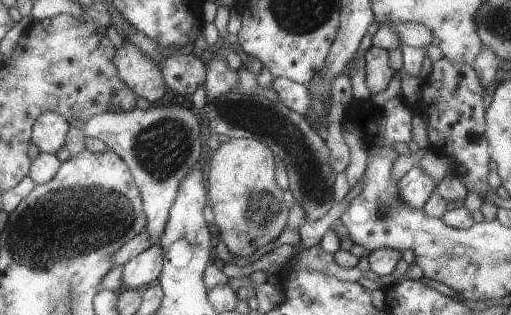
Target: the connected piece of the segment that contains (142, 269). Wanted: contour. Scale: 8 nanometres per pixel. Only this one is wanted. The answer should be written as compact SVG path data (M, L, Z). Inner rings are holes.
M153 244L125 264L122 289L137 289L143 285L149 285L160 276L163 266L163 248L161 244Z

